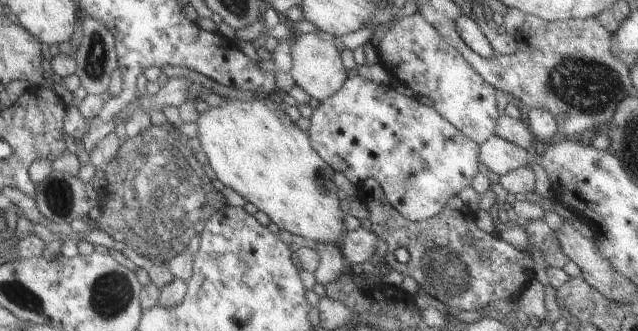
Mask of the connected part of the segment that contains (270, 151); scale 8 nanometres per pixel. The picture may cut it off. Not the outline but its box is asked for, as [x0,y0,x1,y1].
[195,95,348,246]

